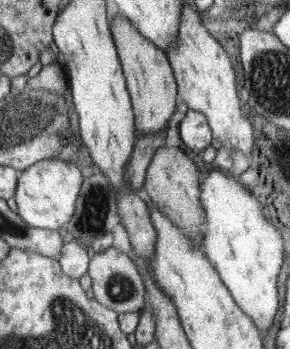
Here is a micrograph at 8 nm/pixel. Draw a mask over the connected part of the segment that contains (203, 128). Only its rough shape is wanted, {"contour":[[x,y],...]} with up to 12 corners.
{"contour":[[188,109],[179,133],[193,153],[215,144],[207,117]]}

